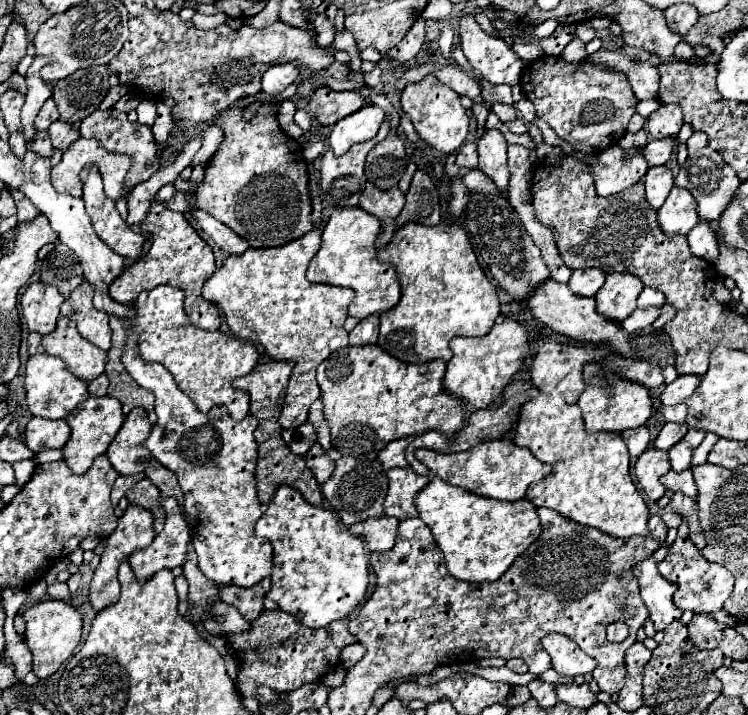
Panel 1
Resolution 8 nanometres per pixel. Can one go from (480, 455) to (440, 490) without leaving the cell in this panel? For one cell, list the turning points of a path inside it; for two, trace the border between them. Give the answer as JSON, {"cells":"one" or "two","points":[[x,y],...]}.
{"cells":"two","points":[[432,475],[440,477],[442,481],[446,481],[450,485],[455,485],[470,491],[470,493],[489,497],[490,499],[519,501],[526,498]]}

